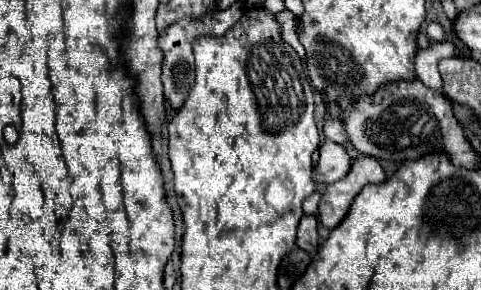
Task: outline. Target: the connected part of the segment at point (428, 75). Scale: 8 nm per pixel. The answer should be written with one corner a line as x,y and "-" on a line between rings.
436,42
428,46
426,50
416,50
414,66
416,66
416,76
426,82
426,86
434,90
442,90
442,78
438,72
438,62
446,56
456,56
456,46
454,42

